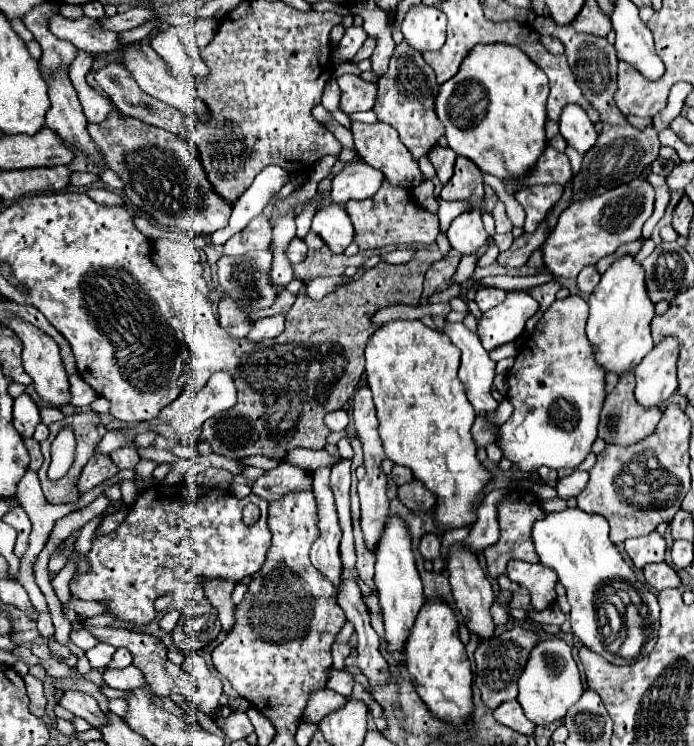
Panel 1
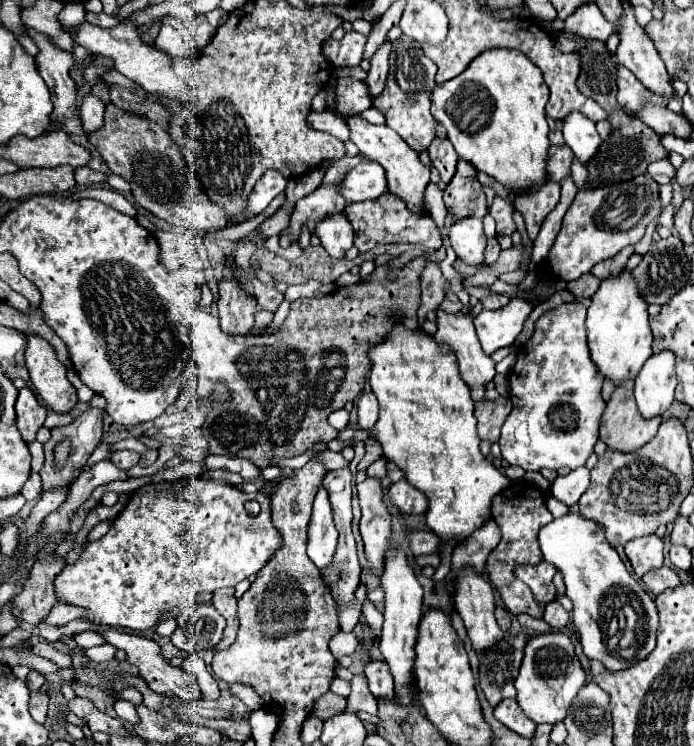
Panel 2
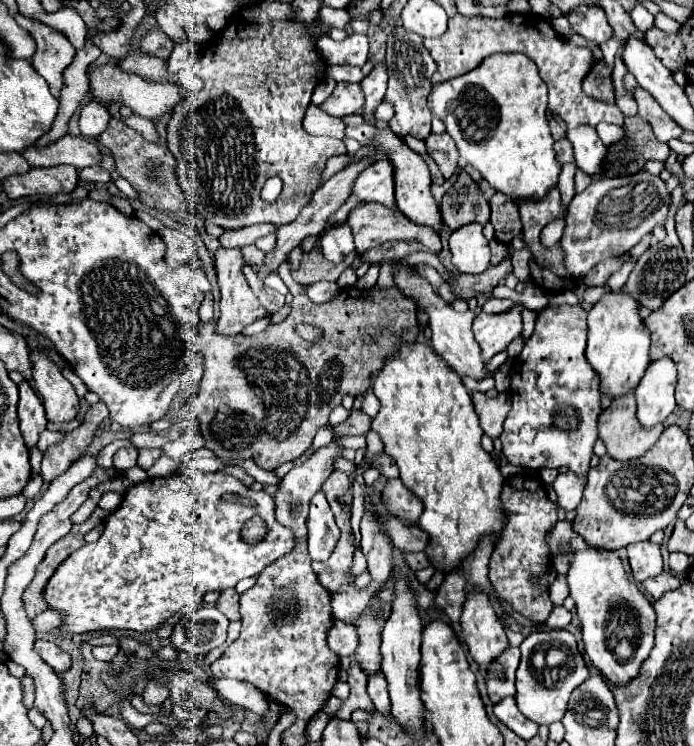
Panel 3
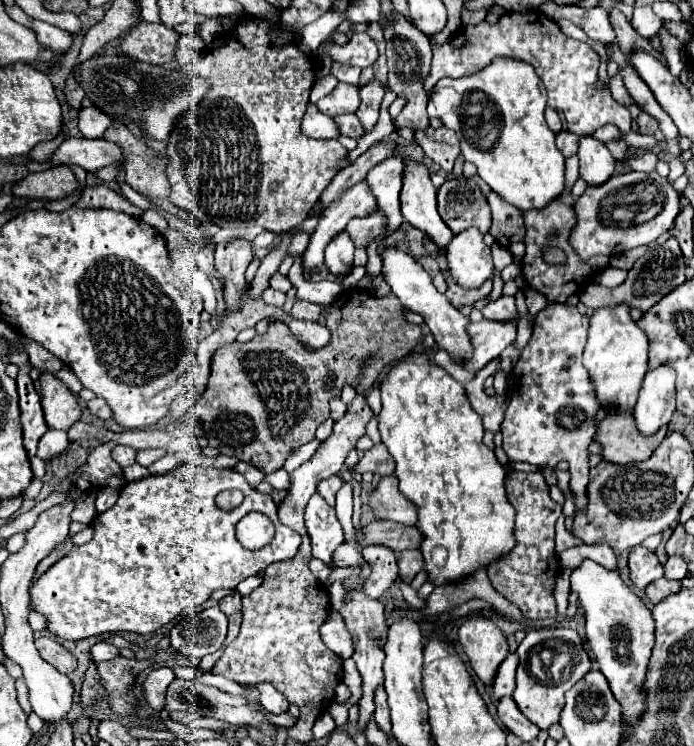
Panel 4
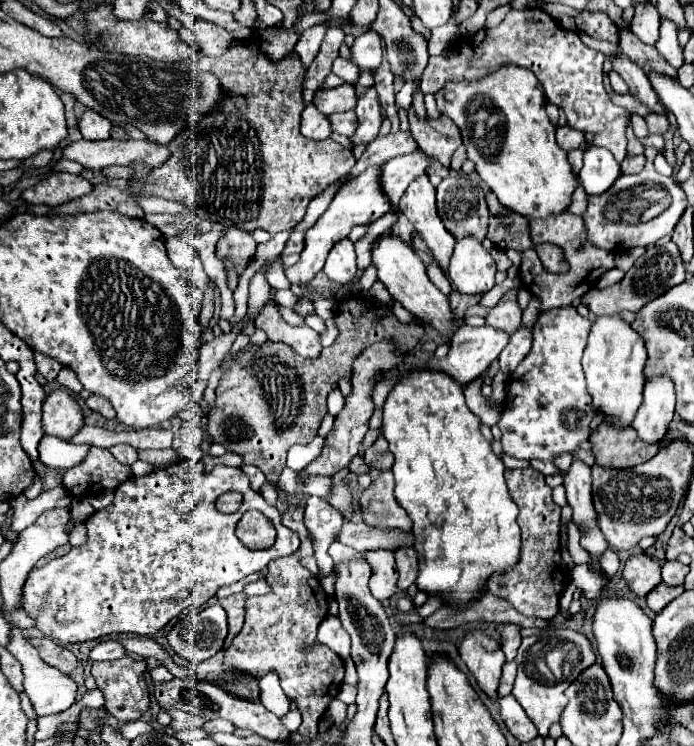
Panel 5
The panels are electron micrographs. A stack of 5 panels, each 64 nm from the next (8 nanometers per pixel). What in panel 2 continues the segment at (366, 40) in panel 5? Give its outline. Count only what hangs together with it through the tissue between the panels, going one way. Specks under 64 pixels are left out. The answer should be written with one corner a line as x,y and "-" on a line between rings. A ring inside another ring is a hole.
350,30
344,34
344,38
336,44
328,44
324,48
324,56
334,64
334,66
358,66
362,60
366,36

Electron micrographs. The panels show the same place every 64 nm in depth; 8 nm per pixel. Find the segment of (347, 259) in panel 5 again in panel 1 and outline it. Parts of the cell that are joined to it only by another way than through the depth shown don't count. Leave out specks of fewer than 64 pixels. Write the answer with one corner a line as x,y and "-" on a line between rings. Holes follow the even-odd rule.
326,204
316,210
312,220
312,230
326,242
326,246
340,254
354,238
352,222
340,204

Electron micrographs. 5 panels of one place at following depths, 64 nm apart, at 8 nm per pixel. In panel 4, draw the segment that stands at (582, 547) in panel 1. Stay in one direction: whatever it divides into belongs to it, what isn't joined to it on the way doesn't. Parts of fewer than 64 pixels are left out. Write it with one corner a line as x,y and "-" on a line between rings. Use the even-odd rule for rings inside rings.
584,560
578,568
572,570
570,576
572,592
578,594
580,608
586,618
586,640
590,646
590,652
598,664
598,670
606,676
616,700
622,704
622,714
628,724
632,724
636,718
640,718
644,710
644,692
642,682
648,668
648,658
655,643
655,622
652,612
642,602
640,596
636,596
630,586
620,576
620,570
608,570
600,566
594,560
-
614,634
624,634
628,638
628,654
618,656
612,640

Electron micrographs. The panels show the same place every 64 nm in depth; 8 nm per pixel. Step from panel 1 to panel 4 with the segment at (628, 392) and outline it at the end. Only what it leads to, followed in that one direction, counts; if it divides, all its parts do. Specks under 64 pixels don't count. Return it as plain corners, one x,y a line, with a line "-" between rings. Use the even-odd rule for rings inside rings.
610,410
604,420
598,422
594,440
602,444
602,458
612,464
630,464
646,460
654,448
662,442
666,428
662,426
656,434
644,436
636,430
632,414
620,414

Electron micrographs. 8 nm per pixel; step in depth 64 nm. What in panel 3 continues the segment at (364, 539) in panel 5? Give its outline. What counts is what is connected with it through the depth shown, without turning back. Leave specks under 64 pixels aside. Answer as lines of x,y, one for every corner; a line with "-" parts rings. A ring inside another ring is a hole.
396,518
386,522
386,530
388,530
390,542
404,552
424,552
430,542
430,538
424,530
420,530
414,524
406,526
404,522
400,522

